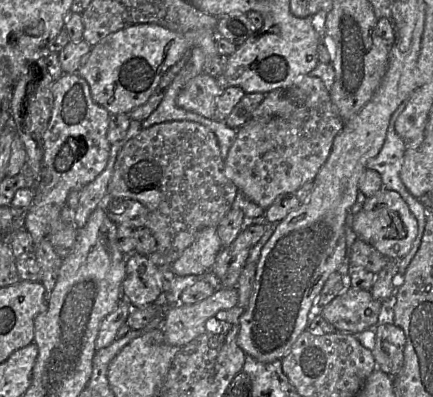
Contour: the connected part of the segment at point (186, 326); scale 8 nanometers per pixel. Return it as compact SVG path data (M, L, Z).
M222 288L198 303L168 307L161 324L166 342L172 346L185 346L206 331L206 322L210 318L237 304L237 288Z

